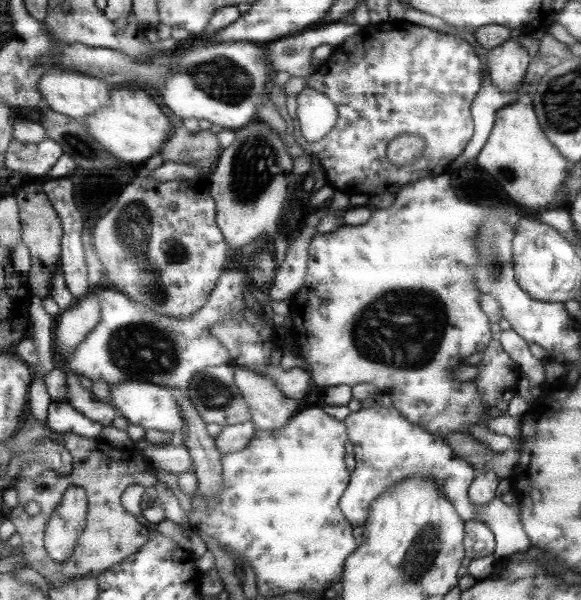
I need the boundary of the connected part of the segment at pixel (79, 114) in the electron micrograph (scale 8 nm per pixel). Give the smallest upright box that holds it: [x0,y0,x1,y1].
[39,67,111,120]

